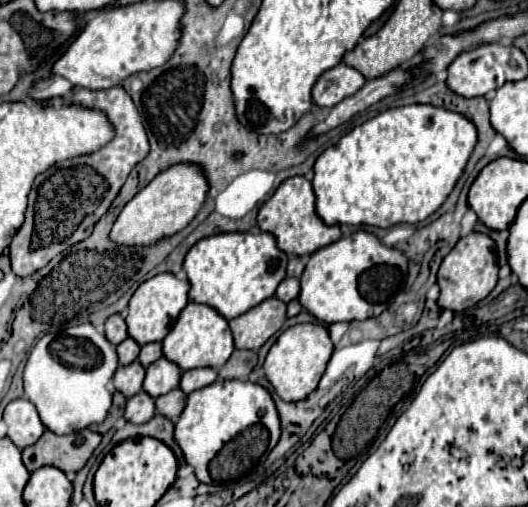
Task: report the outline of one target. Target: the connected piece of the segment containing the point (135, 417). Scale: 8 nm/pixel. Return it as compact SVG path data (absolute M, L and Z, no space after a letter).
M138 392L136 396L128 398L126 412L124 412L128 422L132 422L132 424L146 424L154 414L156 414L156 400L150 394Z

